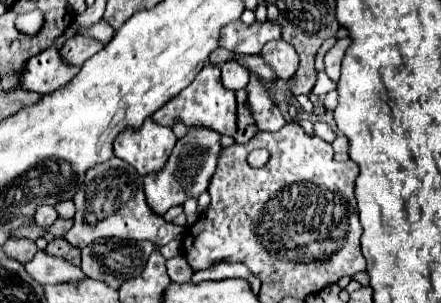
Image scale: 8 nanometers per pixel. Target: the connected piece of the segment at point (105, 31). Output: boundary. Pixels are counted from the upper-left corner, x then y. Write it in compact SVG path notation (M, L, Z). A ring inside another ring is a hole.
M100 20L98 24L90 26L88 30L80 30L80 34L84 34L84 36L92 36L94 40L100 40L100 42L108 44L108 42L112 40L112 36L114 36L114 30L112 30L104 20Z

